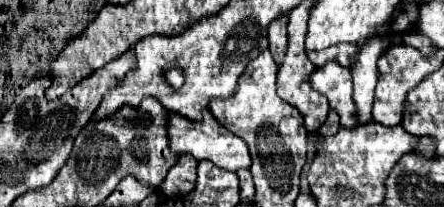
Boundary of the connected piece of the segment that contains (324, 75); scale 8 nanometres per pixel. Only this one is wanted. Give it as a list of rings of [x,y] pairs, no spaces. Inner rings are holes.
[[[331,60],[325,66],[317,68],[311,76],[313,88],[321,92],[333,110],[337,110],[341,118],[341,126],[353,128],[357,124],[357,118],[353,116],[353,98],[351,98],[351,80],[349,80],[349,70],[341,66],[339,62]]]

